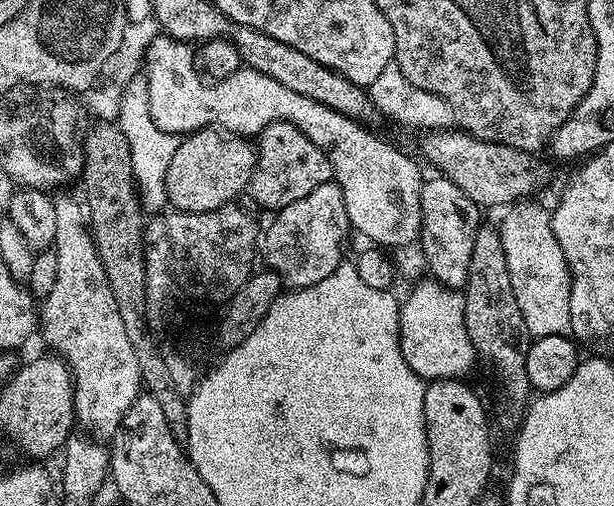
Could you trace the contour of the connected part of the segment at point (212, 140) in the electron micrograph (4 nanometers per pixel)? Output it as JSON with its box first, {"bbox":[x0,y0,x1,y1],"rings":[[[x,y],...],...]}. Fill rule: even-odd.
{"bbox":[165,126,257,212],"rings":[[[216,126],[201,128],[198,132],[190,132],[178,143],[175,158],[171,158],[171,166],[167,170],[165,195],[168,203],[178,212],[210,212],[219,210],[225,204],[234,203],[240,192],[244,193],[249,186],[249,179],[257,168],[256,147],[246,137],[236,132],[227,132]]]}

